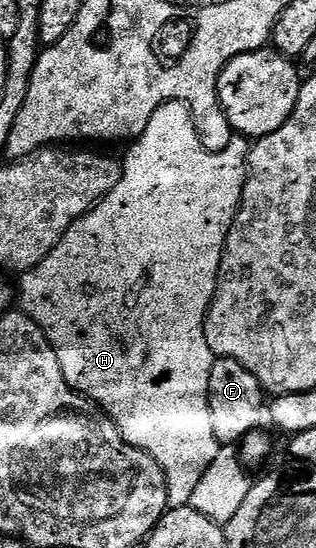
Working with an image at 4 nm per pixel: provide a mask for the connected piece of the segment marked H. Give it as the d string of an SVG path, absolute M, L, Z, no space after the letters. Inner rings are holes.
M171 100L154 110L150 122L146 122L146 130L142 130L138 139L131 141L129 148L132 149L122 156L118 186L114 186L114 190L110 190L107 198L101 200L95 208L74 221L70 230L66 230L64 237L56 243L54 251L31 269L33 272L23 273L25 276L20 280L20 288L18 284L18 308L27 316L31 316L32 321L46 334L54 354L58 354L58 366L62 366L62 374L69 386L103 410L115 422L127 444L157 460L166 478L169 508L186 508L192 503L198 482L206 474L207 468L214 462L222 447L218 438L214 438L214 422L210 422L208 391L214 357L206 342L204 323L208 307L216 297L216 279L220 273L224 243L236 217L236 211L240 209L244 184L248 180L250 144L245 137L236 134L226 150L208 152L200 140L200 131L196 128L196 121L192 119L190 109L182 102Z

